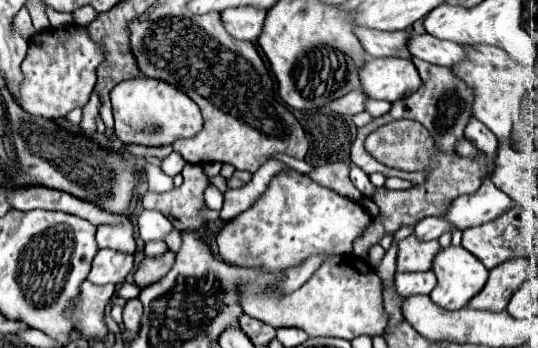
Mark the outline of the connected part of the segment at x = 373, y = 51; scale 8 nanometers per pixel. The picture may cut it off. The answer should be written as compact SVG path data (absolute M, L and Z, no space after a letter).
M354 27L356 37L362 41L362 47L370 57L410 57L406 43L410 41L408 31L378 31L366 27Z

